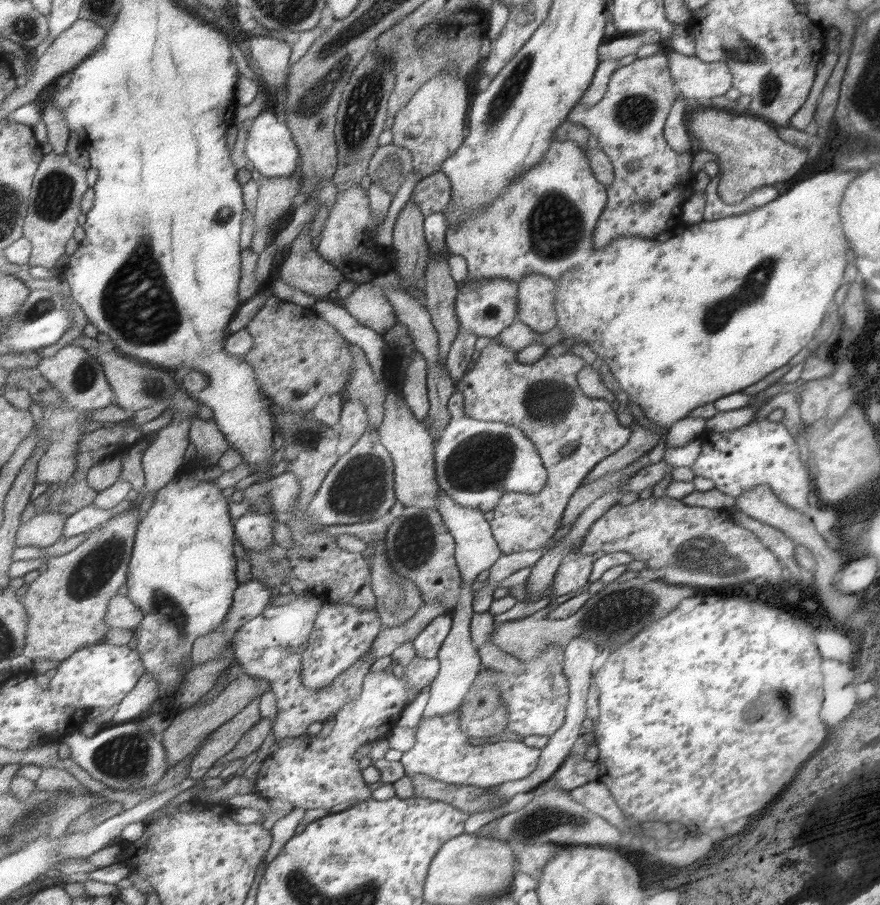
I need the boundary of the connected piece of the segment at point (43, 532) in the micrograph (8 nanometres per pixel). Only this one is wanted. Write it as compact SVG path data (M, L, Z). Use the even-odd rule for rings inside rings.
M41 512L33 520L25 520L17 544L19 548L23 546L37 546L37 548L49 548L63 538L63 528L67 524L67 518L71 514L61 514L61 512Z

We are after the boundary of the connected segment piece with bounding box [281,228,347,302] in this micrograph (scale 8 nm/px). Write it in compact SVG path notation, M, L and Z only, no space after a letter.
M309 228L293 242L287 260L281 266L281 280L307 292L317 302L331 300L341 282L347 282L345 274L331 266L309 238Z

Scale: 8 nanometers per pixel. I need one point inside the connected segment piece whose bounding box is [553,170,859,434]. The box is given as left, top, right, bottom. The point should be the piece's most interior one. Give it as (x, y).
(682, 320)

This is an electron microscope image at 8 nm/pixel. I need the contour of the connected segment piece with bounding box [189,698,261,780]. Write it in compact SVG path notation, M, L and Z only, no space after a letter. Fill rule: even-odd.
M255 698L241 714L237 714L231 722L227 722L223 728L215 730L205 740L207 744L203 744L199 748L199 754L193 758L189 778L193 778L193 780L203 778L215 766L217 760L227 756L229 752L233 752L237 742L261 720L259 704L261 704L261 698Z

